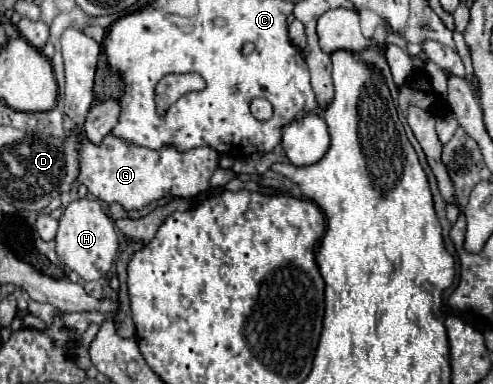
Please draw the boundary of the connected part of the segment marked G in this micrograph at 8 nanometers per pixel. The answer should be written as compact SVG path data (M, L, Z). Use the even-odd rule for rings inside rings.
M108 134L104 138L102 146L82 142L78 182L88 188L90 196L94 196L102 202L120 202L126 210L138 210L138 208L144 208L150 202L156 202L166 196L180 196L180 198L188 198L188 200L200 196L202 192L206 192L210 188L210 178L212 178L214 170L218 170L218 152L214 152L210 148L198 148L198 150L188 150L188 152L176 152L174 148L162 148L160 152L156 152L156 150L146 150L140 146L126 146L122 140Z

